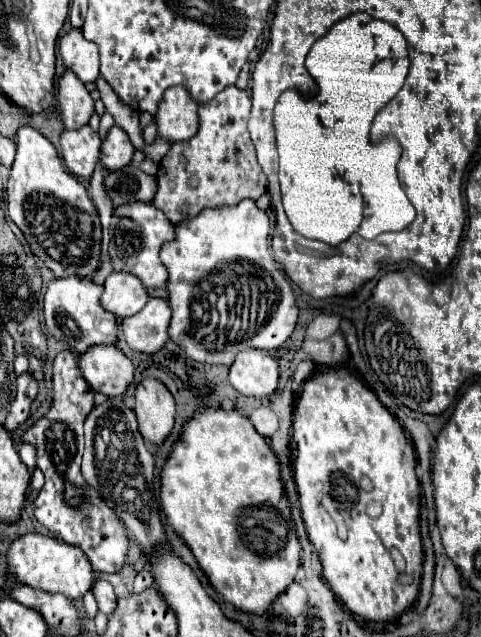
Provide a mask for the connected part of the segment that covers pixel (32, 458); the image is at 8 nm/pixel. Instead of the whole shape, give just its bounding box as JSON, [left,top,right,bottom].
[20,444,36,470]

